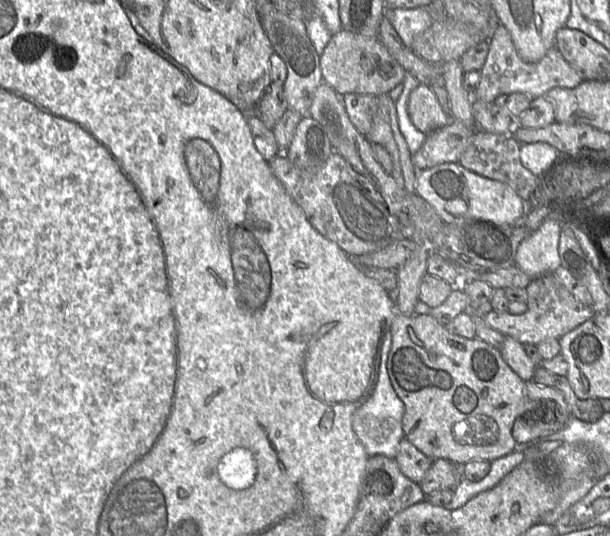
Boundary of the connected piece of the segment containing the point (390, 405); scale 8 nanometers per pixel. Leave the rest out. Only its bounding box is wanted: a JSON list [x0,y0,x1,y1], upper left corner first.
[352,332,405,459]

